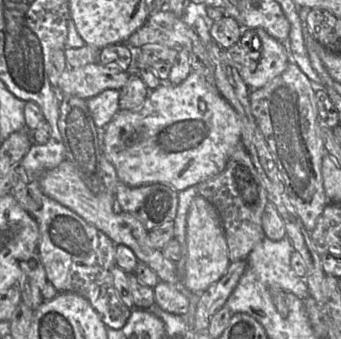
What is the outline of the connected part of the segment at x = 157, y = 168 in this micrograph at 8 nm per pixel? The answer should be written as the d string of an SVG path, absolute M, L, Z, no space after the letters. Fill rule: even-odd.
M193 70L188 77L178 85L161 83L157 88L150 91L144 102L139 107L135 109L119 110L104 128L104 155L115 167L119 180L131 187L162 183L171 186L176 192L180 192L219 174L225 168L230 156L236 149L241 147L241 125L236 111L219 93L215 86L210 85L202 75Z

